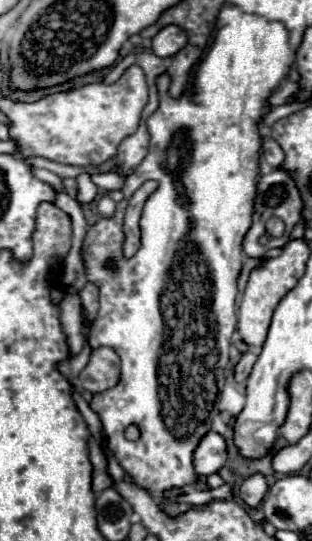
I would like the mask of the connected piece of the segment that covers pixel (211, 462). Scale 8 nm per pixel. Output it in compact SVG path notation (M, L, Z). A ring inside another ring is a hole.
M209 432L199 448L193 454L193 464L197 474L201 476L209 476L219 472L225 464L227 464L227 442L221 434L217 432Z

